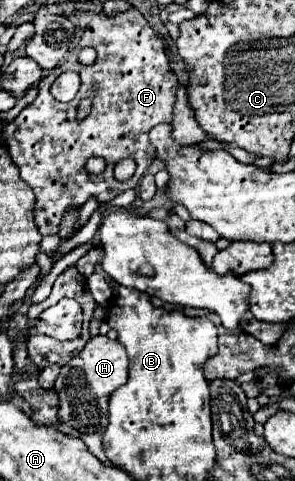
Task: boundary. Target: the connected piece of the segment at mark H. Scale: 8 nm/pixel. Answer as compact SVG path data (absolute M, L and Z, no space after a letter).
M92 336L86 346L74 356L66 366L62 366L56 378L56 390L60 396L60 420L80 432L98 432L102 434L108 426L108 396L128 380L128 354L126 348L118 340L110 340L108 336Z

